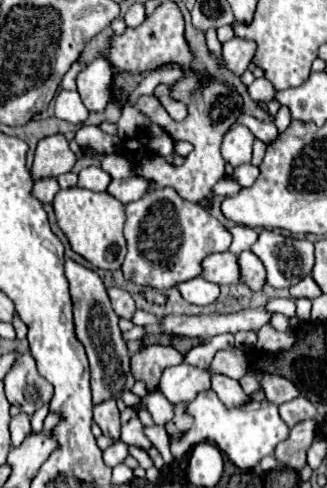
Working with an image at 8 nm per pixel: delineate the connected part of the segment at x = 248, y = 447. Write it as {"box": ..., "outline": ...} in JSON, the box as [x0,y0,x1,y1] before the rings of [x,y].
{"box":[172,391,290,471],"outline":[[[204,391],[192,403],[188,403],[188,411],[194,417],[194,425],[182,441],[172,443],[172,455],[176,461],[186,461],[194,445],[208,441],[216,445],[238,469],[250,471],[262,457],[274,453],[276,445],[290,433],[288,425],[278,415],[278,407],[268,401],[252,401],[246,407],[226,407],[214,391]]]}

